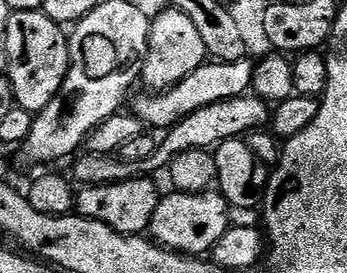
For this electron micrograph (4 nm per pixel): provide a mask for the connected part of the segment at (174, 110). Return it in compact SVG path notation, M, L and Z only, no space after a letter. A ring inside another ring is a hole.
M245 59L242 61L221 61L219 63L205 63L198 67L186 79L182 79L176 86L167 91L148 91L136 101L134 112L139 121L145 126L152 125L159 131L167 130L169 127L182 120L186 115L206 107L210 103L225 101L231 97L243 97L252 87L253 62Z

